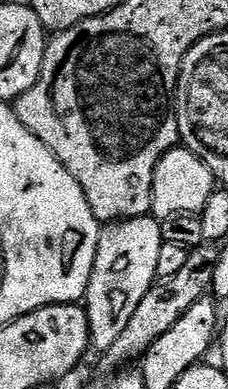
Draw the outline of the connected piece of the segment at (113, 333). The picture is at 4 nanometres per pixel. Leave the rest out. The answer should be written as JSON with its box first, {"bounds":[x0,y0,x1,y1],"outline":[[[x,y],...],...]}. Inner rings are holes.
{"bounds":[86,216,161,351],"outline":[[[151,216],[143,218],[126,218],[105,225],[100,232],[98,252],[90,276],[86,309],[90,324],[90,346],[93,351],[108,350],[122,336],[134,308],[146,296],[146,292],[157,281],[158,248],[161,244],[160,222]]]}

